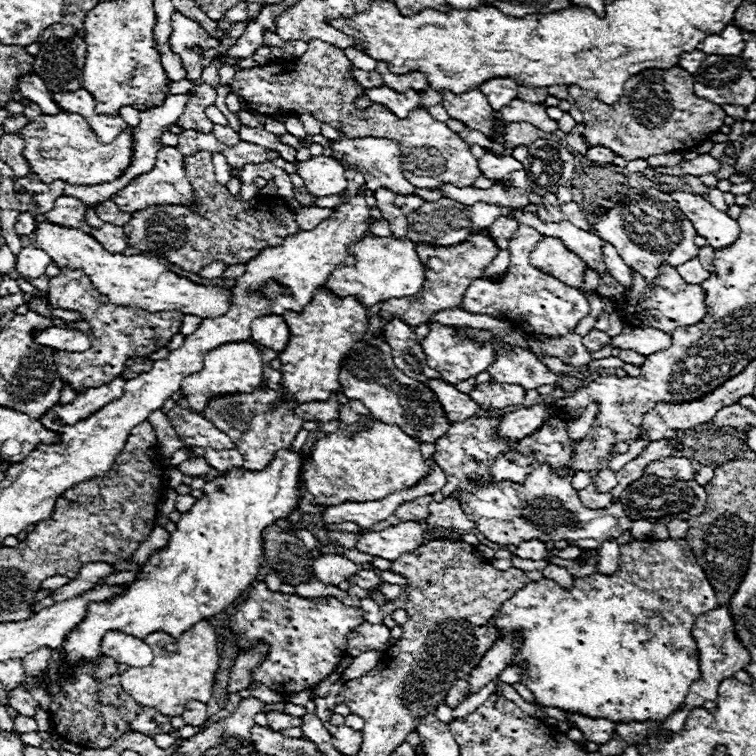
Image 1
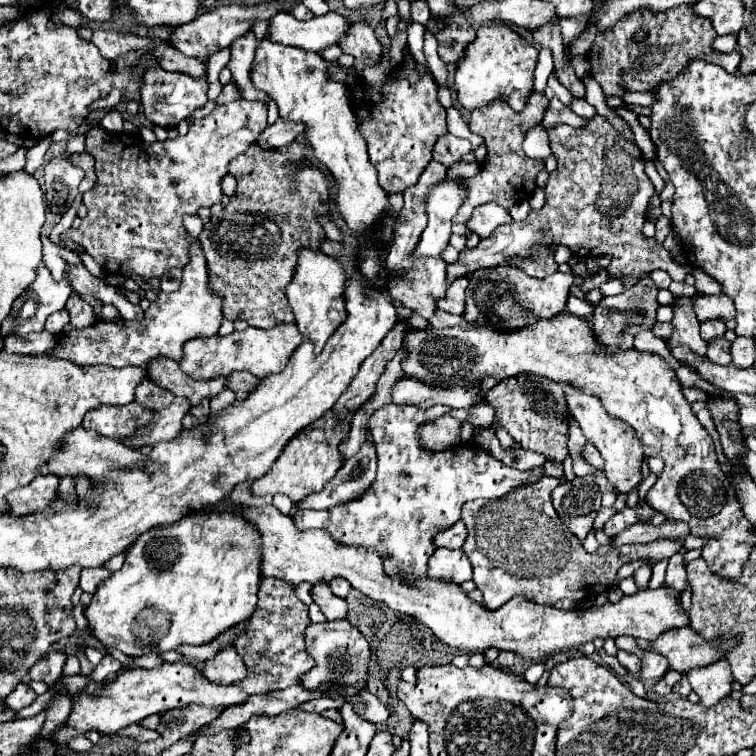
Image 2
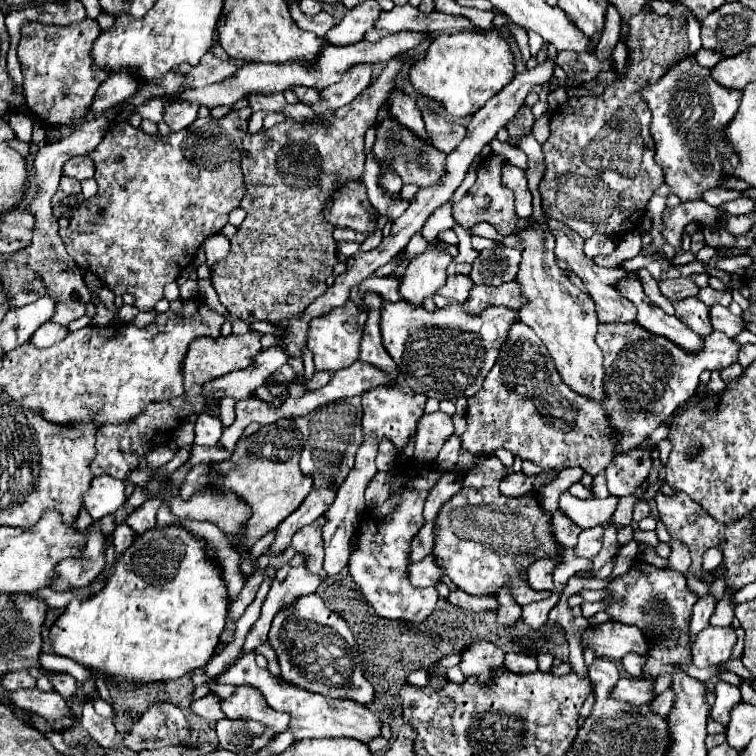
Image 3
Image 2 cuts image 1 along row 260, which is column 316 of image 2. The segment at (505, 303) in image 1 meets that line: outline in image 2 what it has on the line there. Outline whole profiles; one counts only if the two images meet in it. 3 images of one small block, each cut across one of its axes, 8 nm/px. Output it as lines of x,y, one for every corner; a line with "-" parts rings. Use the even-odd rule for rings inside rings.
388,404
376,410
368,420
368,430
372,434
376,454
378,454
378,474
370,488
356,500
338,504
326,510
302,510
294,512
294,522
298,528
320,528
326,530
336,542
340,544
362,544
372,546
378,552
382,552
386,574
390,576
406,576
406,578
424,578
428,570
428,558
434,554
436,544
434,536
446,528
450,528
454,522
460,520
460,508
468,500
476,498
502,498
508,492
516,488
524,488
530,484
536,484
542,478
542,468
532,468
526,472
520,472
516,468
510,468
496,460
490,452
480,448
470,448
472,444
458,444
456,448
448,448
442,452
430,452
418,442
418,426
426,422
434,422
440,416
448,414
448,406
432,406
432,408
416,408
416,406
396,406

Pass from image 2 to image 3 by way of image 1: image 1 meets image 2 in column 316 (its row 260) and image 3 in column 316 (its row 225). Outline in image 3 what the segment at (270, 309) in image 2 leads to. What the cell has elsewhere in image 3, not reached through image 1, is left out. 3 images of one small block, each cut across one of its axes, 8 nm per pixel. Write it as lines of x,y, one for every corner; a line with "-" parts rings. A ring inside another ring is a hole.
402,56
392,58
380,78
374,80
366,92
362,92
362,96
356,96
350,104
336,110
336,116
328,128
322,124
296,124
294,120
284,120
272,128
262,128
258,134
248,134
244,138
242,174
246,182
246,194
240,206
246,210
246,218
238,226
238,234
230,238
230,254
224,262
214,264
210,276
220,302
232,316
244,318
250,324
256,320
282,324
282,320
286,320
290,314
304,312
304,308
318,294
326,292
326,278
332,274
332,268
338,262
338,244
332,238
334,226
322,216
322,208
336,184
362,176
366,162
364,134
376,120
378,108
384,104
388,92
394,88
394,76
398,74
400,66

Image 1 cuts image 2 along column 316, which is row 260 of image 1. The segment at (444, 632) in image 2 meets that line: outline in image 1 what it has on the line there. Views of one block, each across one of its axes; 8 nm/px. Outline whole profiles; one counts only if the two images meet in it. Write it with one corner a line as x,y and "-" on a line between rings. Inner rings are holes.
544,236
532,248
530,264
542,272
548,272
550,276
564,280
564,284
572,284
576,288
582,288
584,284
584,260
572,254
558,238

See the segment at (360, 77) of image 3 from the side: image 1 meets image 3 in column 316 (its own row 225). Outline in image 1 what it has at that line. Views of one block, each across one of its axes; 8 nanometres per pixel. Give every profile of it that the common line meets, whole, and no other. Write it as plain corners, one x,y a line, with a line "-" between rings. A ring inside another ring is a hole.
102,224
100,228
92,228
90,232
108,252
114,252
114,254
124,254
126,250
126,236
124,236
124,230
120,226
114,226
114,224

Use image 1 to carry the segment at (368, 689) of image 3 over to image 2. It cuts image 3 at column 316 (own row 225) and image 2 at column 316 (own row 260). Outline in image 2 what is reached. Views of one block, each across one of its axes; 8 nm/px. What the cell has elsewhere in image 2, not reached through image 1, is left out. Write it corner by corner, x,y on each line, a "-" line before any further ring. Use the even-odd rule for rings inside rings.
346,620
312,624
306,630
306,648
308,648
310,656
316,660
316,666
306,676
302,676
302,680
300,680
300,684
306,686
306,688
316,688
322,682
330,682
330,684
356,684
368,672
368,662
370,662
368,642

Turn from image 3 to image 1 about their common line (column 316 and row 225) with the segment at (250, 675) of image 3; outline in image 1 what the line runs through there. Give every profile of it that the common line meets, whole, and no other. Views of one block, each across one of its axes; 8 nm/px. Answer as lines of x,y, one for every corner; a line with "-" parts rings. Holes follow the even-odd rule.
676,190
672,192
672,198
678,202
678,208
694,224
696,232
704,236
712,244
712,248
718,250
736,242
740,228
738,222
732,220
726,212
720,212
708,200
696,194

